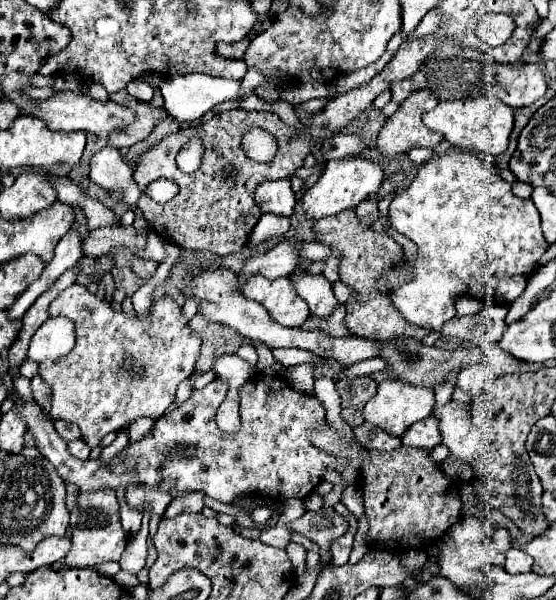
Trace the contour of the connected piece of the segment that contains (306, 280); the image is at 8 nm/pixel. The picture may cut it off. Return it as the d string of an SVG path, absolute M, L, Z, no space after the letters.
M302 272L298 276L292 274L290 280L294 282L298 296L306 300L306 304L310 308L310 314L314 318L324 320L334 312L338 302L336 302L336 298L332 294L332 284L322 274L312 276L312 274Z

